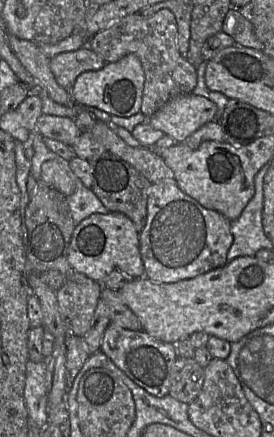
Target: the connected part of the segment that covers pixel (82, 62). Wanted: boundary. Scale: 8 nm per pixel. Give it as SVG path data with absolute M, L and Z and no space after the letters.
M88 46L77 51L59 54L50 59L49 63L57 84L69 92L80 74L98 71L105 65L106 63Z

